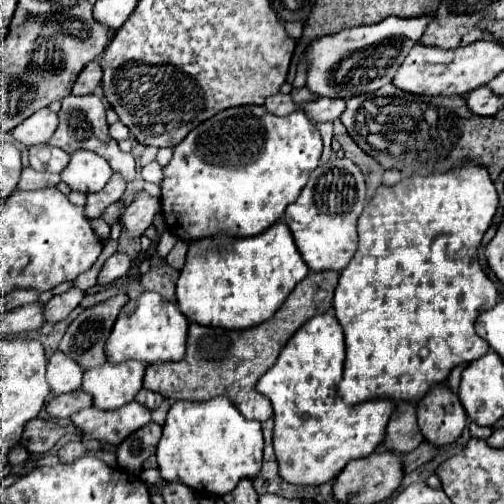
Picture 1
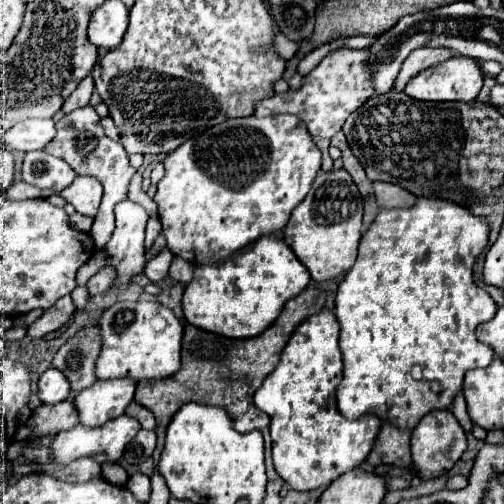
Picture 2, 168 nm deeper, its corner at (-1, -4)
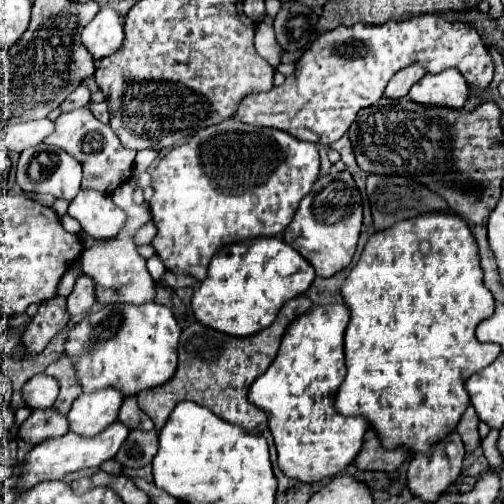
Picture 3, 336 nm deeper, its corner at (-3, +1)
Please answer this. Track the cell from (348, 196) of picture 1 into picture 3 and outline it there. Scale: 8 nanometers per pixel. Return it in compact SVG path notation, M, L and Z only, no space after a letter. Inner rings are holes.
M344 172L322 176L314 182L310 194L302 198L290 226L284 232L284 242L298 250L316 270L318 276L330 278L344 270L356 252L358 236L362 228L362 200L354 184L354 178Z

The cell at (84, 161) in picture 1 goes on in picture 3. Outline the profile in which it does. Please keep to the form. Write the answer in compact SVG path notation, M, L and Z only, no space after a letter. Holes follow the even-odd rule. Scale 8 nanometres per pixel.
M80 190L80 194L72 200L68 214L76 218L82 230L94 238L112 238L126 222L124 210L114 206L112 198L96 190Z

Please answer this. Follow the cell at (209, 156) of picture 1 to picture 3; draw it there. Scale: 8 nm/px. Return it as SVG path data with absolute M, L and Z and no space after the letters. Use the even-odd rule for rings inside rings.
M228 118L216 126L198 130L190 142L172 148L152 172L154 196L148 204L152 222L156 224L156 236L152 240L156 256L172 274L186 274L202 282L208 262L220 246L258 236L280 236L290 224L300 200L318 180L318 168L316 144L296 140L274 128L256 128Z

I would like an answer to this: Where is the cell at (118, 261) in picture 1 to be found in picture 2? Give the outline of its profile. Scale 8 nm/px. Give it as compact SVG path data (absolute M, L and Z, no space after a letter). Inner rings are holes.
M102 267L102 269L86 283L86 287L88 287L90 295L98 295L98 293L108 291L108 289L114 285L116 277L118 277L118 275L116 275L116 269L114 269L114 267Z

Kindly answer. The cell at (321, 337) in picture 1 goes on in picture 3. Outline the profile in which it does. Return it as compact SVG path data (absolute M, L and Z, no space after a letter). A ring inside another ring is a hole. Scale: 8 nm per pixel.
M346 304L314 306L292 322L276 360L252 384L250 402L264 410L272 432L280 470L300 482L320 482L344 470L360 452L368 422L346 418L334 410L334 396L346 376L344 330L350 322Z

